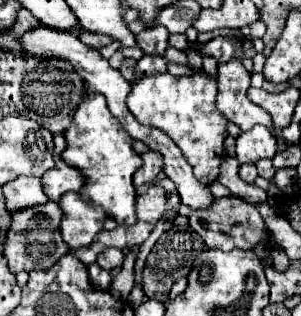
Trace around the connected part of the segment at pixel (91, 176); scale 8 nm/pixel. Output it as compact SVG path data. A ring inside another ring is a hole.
M86 94L78 104L72 126L64 132L68 148L62 152L62 160L70 166L82 168L86 176L86 186L82 188L82 196L102 206L108 216L116 218L120 224L134 224L134 202L136 192L132 184L132 174L142 166L140 154L132 148L134 138L122 130L122 124L110 114L106 106L106 98L102 94Z

